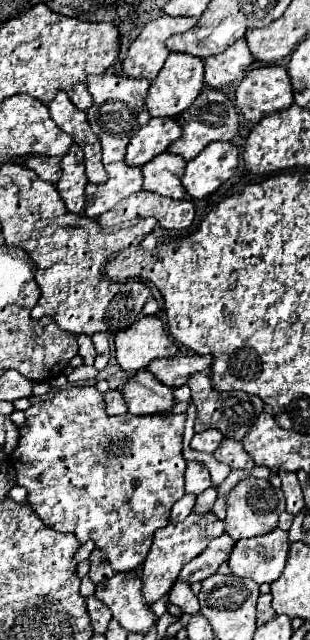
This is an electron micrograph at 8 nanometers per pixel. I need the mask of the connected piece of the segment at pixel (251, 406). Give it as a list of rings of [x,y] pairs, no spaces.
[[[193,374],[187,380],[189,388],[191,388],[191,402],[197,408],[197,420],[195,420],[195,432],[205,432],[209,428],[217,428],[225,438],[233,438],[233,440],[243,440],[243,436],[249,432],[249,428],[253,426],[253,422],[257,420],[257,416],[263,412],[265,404],[261,398],[257,396],[249,396],[245,392],[217,392],[211,386],[211,380],[207,374]]]

